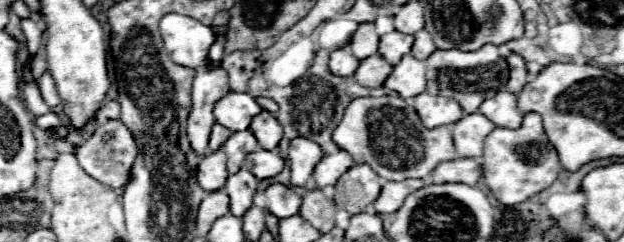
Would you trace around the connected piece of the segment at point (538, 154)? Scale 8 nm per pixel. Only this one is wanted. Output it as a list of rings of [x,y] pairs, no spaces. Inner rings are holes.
[[[527,113],[519,129],[495,127],[485,139],[483,153],[483,177],[489,191],[503,205],[517,205],[531,195],[547,189],[563,171],[555,147],[549,143],[541,115]]]

